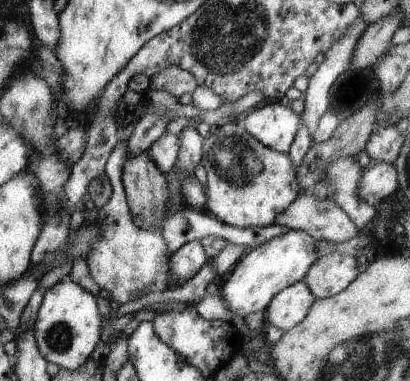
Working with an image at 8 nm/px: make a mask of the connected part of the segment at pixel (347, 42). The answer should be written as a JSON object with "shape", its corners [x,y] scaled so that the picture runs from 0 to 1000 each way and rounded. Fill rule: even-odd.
{"shape":[[[885,42],[871,47],[841,79],[839,97],[798,134],[771,192],[754,205],[751,236],[739,252],[741,289],[729,304],[732,323],[759,354],[773,339],[783,304],[802,291],[807,226],[832,192],[851,181],[866,115],[898,66]]]}

